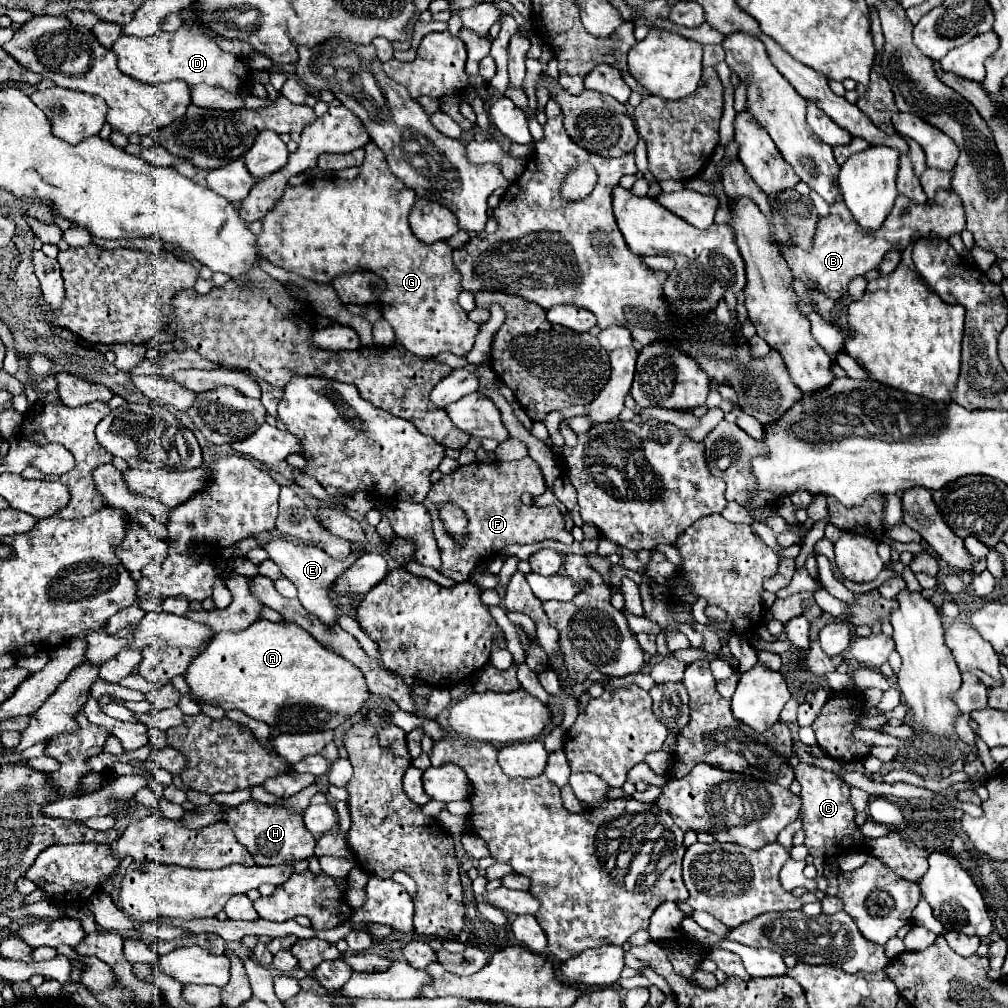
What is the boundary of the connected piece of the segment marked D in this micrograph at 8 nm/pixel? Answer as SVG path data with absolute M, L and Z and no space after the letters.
M182 26L174 34L158 32L150 38L120 36L114 42L112 52L118 58L118 68L126 76L132 76L132 78L146 82L146 84L162 84L162 82L170 82L170 80L180 78L188 86L208 84L208 86L218 86L218 88L224 88L232 94L238 94L238 88L248 78L246 64L238 56L220 50L220 46L214 40L210 40L208 36L204 36L198 28L184 28Z

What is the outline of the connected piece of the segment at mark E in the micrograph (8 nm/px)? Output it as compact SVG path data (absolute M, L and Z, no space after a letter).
M272 530L268 540L262 540L260 534L254 534L254 538L258 540L260 548L266 550L268 558L280 568L280 572L298 588L298 600L302 602L302 606L308 612L314 612L324 624L332 624L336 620L336 606L332 604L334 600L332 600L332 596L328 592L328 586L338 578L338 574L342 574L346 568L350 568L356 562L358 554L350 554L346 560L334 560L320 548L294 544L294 542L288 542L288 540L280 538L280 536L274 536L274 534L276 532Z

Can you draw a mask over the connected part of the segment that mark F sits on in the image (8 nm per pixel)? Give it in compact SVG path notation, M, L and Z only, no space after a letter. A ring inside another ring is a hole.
M524 458L518 462L478 462L460 466L456 472L442 476L440 482L432 484L426 502L422 504L428 508L432 516L432 534L438 544L438 552L442 558L440 574L446 578L452 578L456 582L468 580L470 572L498 556L506 546L510 544L534 544L542 540L558 540L564 544L572 544L574 538L566 530L564 518L556 506L526 506L522 504L520 496L529 493L533 496L542 495L545 492L544 480L540 466L532 458ZM440 504L458 504L468 518L468 542L466 546L458 546L450 536L444 532L440 518L438 518L438 506Z

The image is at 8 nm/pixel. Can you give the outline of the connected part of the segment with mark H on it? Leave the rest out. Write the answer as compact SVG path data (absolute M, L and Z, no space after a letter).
M248 800L238 804L236 808L222 806L222 820L230 826L238 842L248 848L248 852L260 866L296 862L314 854L316 838L312 836L312 832L306 832L302 814L286 804L262 804L256 800Z

